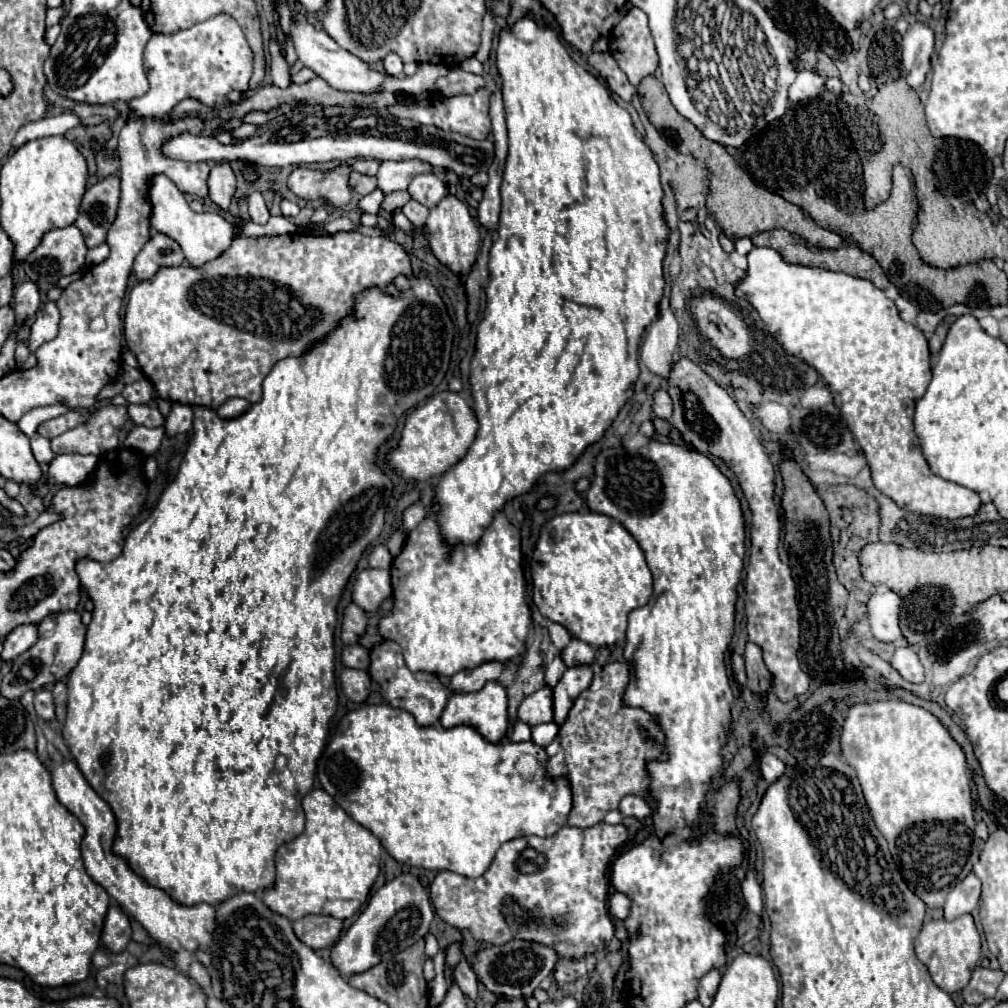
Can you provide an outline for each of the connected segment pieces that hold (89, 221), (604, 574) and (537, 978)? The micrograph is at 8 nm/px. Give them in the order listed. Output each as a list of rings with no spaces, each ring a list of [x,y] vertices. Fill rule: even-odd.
[[[108,175],[86,189],[80,205],[76,227],[86,239],[86,247],[96,247],[106,241],[106,233],[116,219],[120,201],[120,177]]]
[[[592,511],[584,515],[564,513],[546,521],[530,557],[530,573],[532,601],[540,609],[540,613],[550,621],[564,625],[570,635],[574,635],[582,645],[591,649],[590,645],[606,647],[614,645],[616,641],[624,641],[628,613],[636,607],[646,605],[652,595],[652,573],[636,539],[612,517]]]
[[[510,939],[502,945],[490,945],[482,947],[472,955],[472,971],[488,991],[492,991],[496,997],[532,997],[538,985],[554,971],[554,965],[558,961],[558,955],[552,947],[534,943],[534,941],[522,941],[522,939]]]

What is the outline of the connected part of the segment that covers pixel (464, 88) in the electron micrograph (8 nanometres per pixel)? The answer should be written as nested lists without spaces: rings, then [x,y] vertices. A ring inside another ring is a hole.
[[[462,67],[450,69],[448,75],[440,77],[438,83],[436,83],[436,89],[442,95],[462,95],[462,93],[470,95],[470,93],[474,93],[480,87],[484,87],[484,79],[480,75],[464,71]]]

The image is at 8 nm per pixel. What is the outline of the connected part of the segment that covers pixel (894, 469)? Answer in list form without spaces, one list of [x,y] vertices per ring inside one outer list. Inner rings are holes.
[[[754,247],[746,257],[746,277],[736,283],[734,293],[746,299],[758,311],[768,331],[786,353],[806,361],[824,377],[834,403],[848,423],[848,429],[864,451],[876,489],[890,497],[898,507],[912,513],[940,519],[976,515],[978,507],[982,505],[978,493],[934,475],[920,451],[920,443],[914,433],[914,403],[926,393],[926,387],[932,379],[930,351],[924,333],[916,325],[902,321],[894,303],[870,281],[828,269],[790,265],[778,255],[778,251],[768,247]]]

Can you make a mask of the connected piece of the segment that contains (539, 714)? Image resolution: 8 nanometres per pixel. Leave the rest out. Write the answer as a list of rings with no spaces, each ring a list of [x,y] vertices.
[[[542,687],[536,693],[528,695],[518,707],[518,719],[534,727],[540,723],[552,721],[552,687]]]

